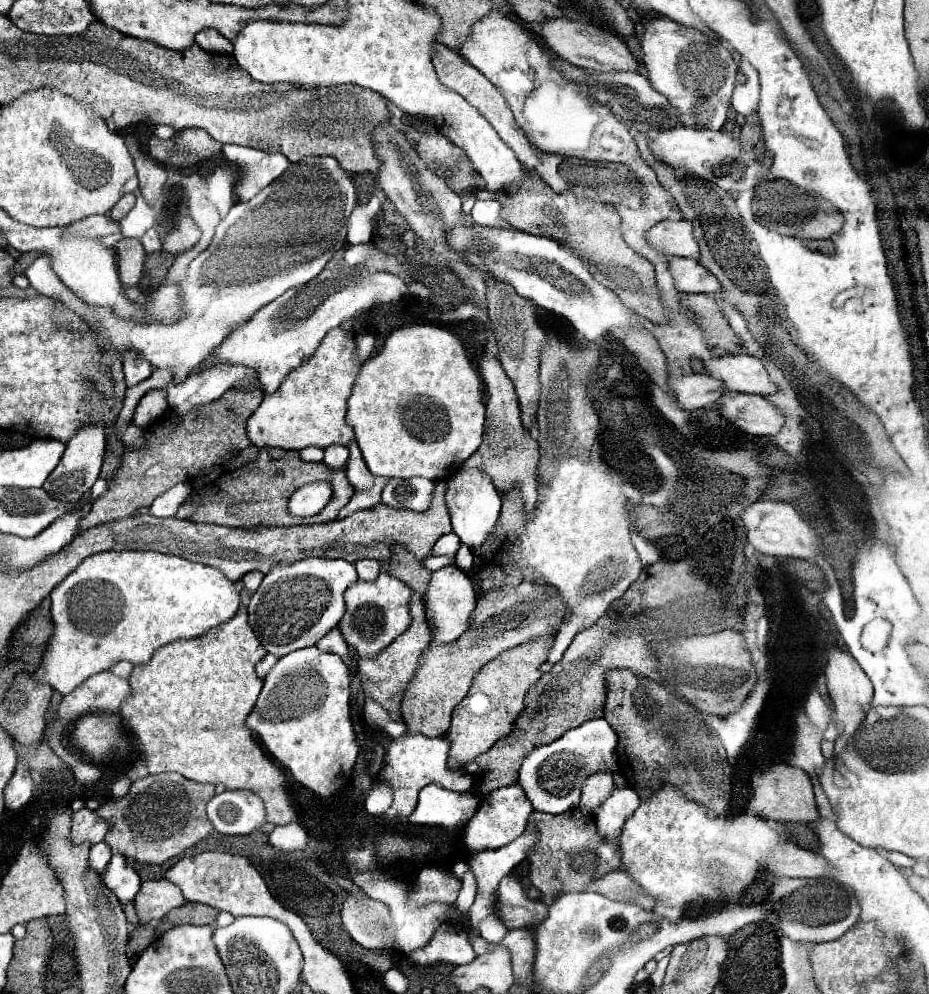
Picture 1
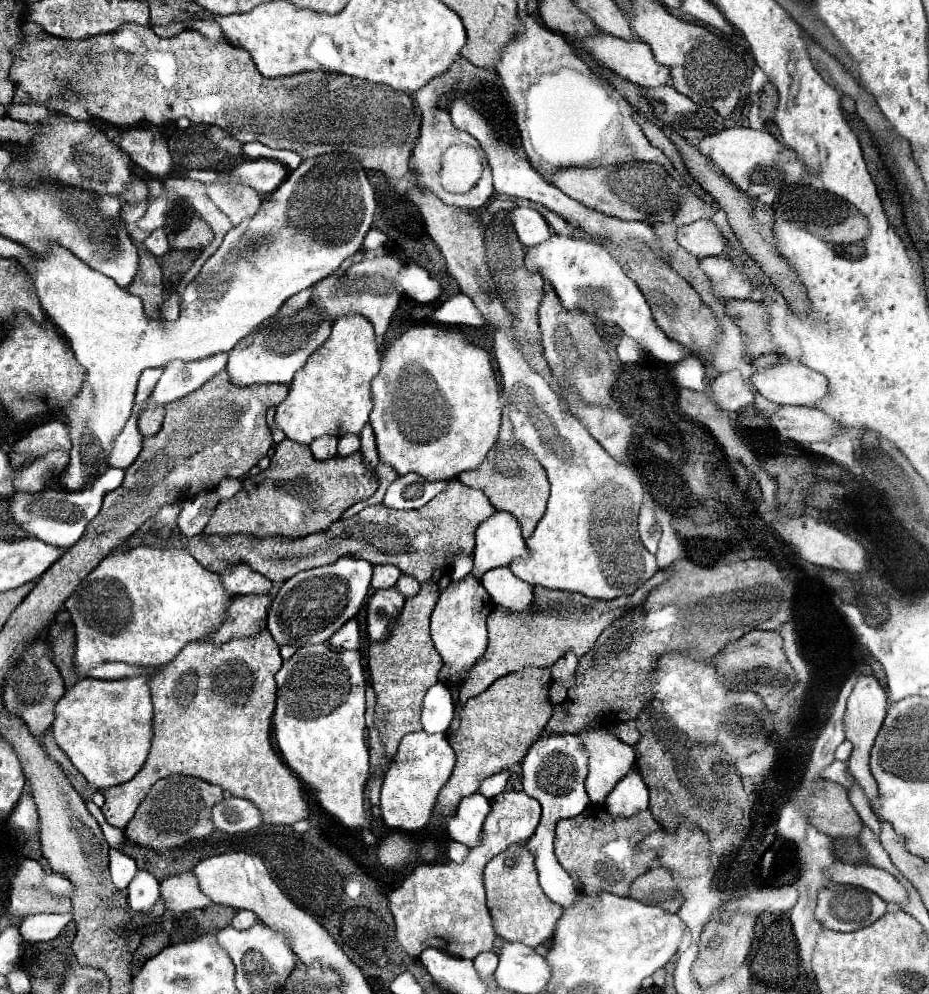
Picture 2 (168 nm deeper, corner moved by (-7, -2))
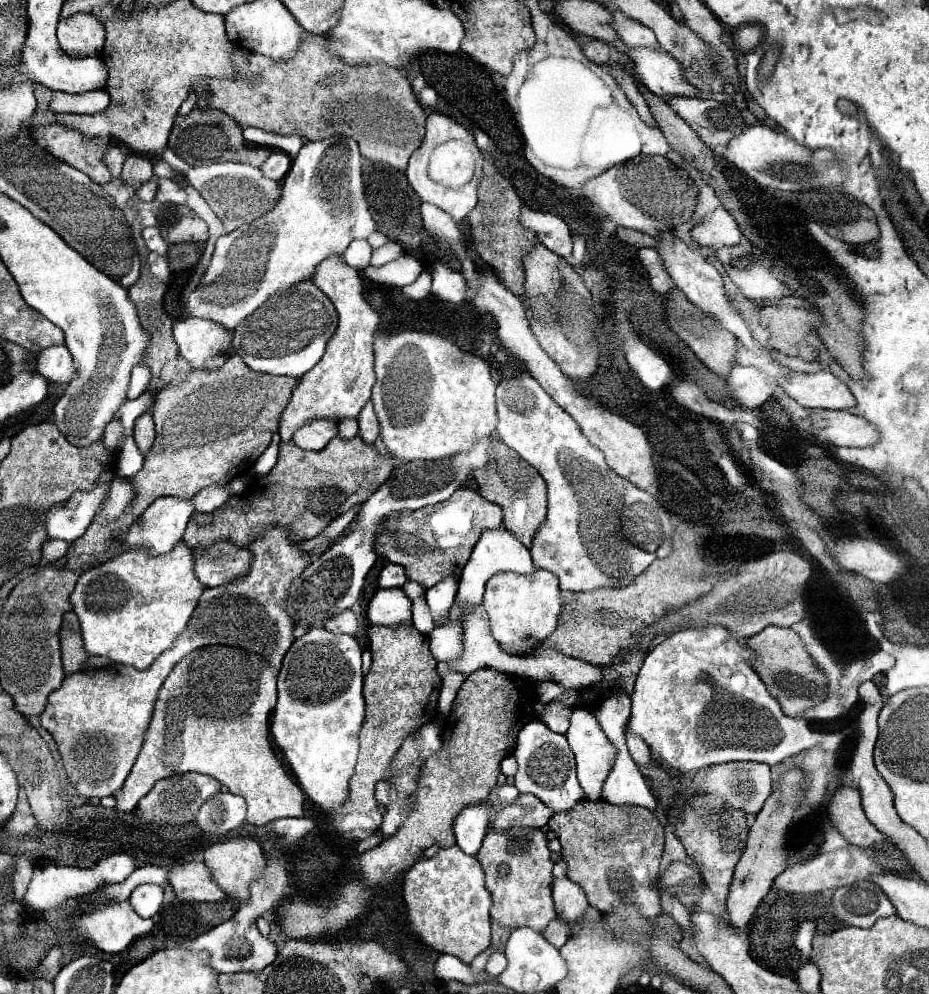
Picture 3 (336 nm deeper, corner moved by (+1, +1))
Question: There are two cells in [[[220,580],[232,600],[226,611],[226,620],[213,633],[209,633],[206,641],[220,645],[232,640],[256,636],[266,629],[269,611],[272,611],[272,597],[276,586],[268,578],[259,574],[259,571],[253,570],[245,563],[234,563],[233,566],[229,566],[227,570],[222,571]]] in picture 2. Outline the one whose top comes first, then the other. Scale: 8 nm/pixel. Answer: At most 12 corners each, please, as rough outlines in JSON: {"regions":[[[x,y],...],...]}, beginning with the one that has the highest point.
{"regions":[[[245,563],[222,571],[231,597],[273,594],[276,586]],[[270,593],[232,597],[226,620],[206,641],[220,645],[260,634]]]}

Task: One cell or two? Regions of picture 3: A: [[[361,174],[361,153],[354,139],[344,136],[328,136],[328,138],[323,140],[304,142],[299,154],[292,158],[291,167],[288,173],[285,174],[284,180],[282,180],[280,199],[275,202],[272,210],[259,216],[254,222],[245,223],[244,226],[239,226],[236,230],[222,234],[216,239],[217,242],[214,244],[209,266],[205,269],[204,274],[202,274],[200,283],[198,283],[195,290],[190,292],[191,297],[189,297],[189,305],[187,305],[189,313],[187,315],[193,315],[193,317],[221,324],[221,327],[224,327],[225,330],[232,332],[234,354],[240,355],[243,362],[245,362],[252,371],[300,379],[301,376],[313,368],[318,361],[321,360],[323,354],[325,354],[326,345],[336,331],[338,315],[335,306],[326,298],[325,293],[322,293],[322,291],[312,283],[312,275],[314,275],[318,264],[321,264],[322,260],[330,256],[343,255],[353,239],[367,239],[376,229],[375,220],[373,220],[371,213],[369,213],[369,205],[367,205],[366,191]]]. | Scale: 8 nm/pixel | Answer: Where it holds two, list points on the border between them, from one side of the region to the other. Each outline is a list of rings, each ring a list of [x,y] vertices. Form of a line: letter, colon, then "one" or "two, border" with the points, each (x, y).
A: two, border (311, 280), (298, 282), (287, 289), (273, 294), (232, 332)

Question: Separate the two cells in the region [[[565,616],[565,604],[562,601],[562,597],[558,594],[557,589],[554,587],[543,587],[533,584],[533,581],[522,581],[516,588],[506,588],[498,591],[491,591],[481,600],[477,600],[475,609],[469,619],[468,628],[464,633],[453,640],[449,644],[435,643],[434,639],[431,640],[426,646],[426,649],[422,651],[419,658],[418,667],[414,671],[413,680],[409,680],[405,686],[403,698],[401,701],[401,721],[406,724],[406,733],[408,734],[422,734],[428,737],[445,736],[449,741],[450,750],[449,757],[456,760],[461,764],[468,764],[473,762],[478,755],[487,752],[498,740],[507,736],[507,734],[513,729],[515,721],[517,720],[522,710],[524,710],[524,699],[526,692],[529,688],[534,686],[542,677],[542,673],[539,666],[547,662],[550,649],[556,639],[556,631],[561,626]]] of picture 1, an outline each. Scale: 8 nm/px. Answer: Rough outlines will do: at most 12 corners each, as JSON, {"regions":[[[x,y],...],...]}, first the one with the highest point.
{"regions":[[[522,581],[433,639],[405,686],[406,733],[445,736],[481,666],[555,633],[557,589]],[[556,632],[481,666],[445,735],[473,762],[507,736]]]}

